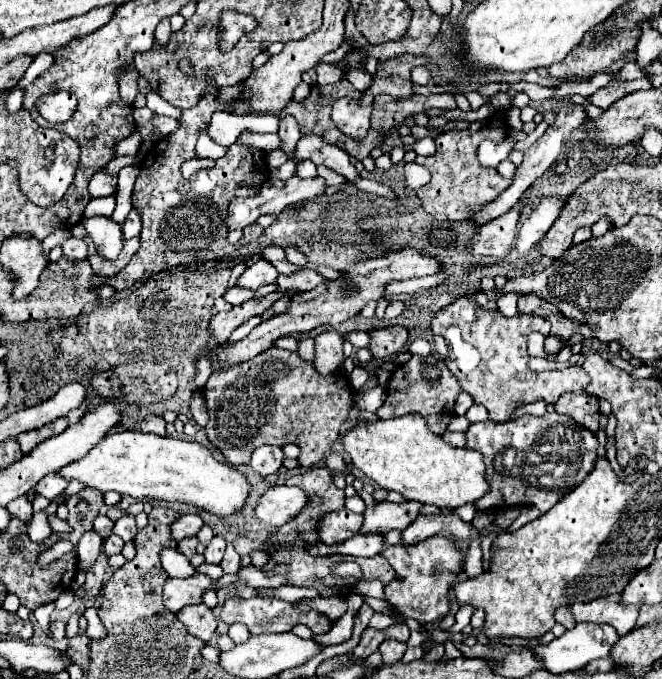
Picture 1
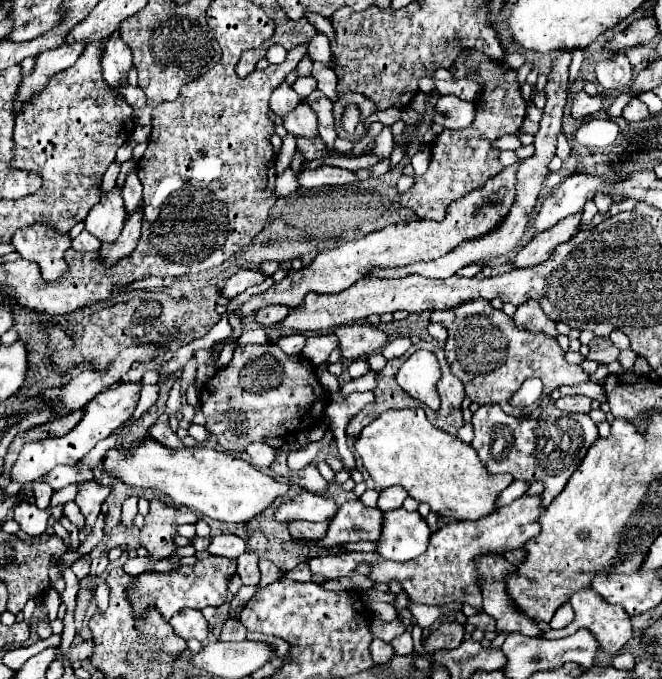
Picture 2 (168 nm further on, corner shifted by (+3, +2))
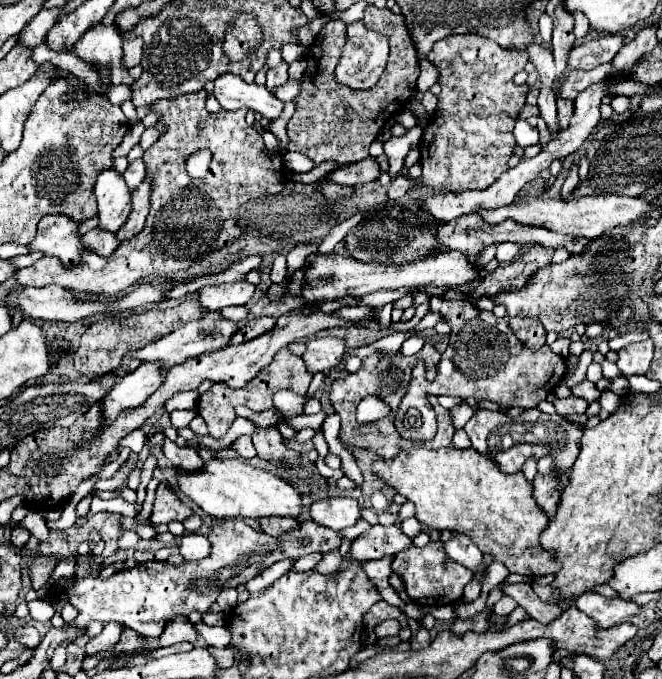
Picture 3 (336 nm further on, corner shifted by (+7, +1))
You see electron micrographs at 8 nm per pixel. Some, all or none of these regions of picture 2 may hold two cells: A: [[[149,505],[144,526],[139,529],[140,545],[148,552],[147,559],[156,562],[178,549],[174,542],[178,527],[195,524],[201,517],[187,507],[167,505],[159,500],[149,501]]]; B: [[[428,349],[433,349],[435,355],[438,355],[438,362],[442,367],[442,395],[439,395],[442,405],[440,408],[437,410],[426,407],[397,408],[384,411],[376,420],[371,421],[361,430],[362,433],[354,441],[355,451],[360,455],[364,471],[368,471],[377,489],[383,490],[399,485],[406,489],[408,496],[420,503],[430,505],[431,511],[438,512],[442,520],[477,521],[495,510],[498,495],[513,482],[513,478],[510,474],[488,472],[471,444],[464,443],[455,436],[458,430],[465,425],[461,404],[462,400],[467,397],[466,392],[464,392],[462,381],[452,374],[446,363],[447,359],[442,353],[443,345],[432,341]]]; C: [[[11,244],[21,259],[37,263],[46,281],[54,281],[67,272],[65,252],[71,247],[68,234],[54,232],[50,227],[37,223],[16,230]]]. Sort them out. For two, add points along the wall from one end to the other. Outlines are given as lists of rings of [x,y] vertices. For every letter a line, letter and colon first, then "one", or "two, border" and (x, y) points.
A: one
B: two, border (426, 408), (426, 417), (436, 427), (454, 436)
C: one

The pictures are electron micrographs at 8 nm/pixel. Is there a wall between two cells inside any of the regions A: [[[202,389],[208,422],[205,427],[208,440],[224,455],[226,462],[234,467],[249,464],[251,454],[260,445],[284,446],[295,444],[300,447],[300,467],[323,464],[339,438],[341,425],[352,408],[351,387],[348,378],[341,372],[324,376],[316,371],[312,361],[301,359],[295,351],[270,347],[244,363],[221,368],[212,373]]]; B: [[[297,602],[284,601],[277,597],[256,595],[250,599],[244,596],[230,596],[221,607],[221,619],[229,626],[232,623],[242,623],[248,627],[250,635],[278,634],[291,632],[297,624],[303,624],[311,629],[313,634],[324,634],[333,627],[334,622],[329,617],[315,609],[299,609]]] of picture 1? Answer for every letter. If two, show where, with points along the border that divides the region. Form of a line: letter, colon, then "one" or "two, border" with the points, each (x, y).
A: one
B: one

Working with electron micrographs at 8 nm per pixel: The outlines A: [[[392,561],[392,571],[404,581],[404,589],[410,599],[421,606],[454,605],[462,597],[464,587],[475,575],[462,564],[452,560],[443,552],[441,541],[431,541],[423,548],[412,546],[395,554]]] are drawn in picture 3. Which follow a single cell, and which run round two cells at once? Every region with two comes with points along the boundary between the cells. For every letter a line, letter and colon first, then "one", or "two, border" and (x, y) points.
A: one

